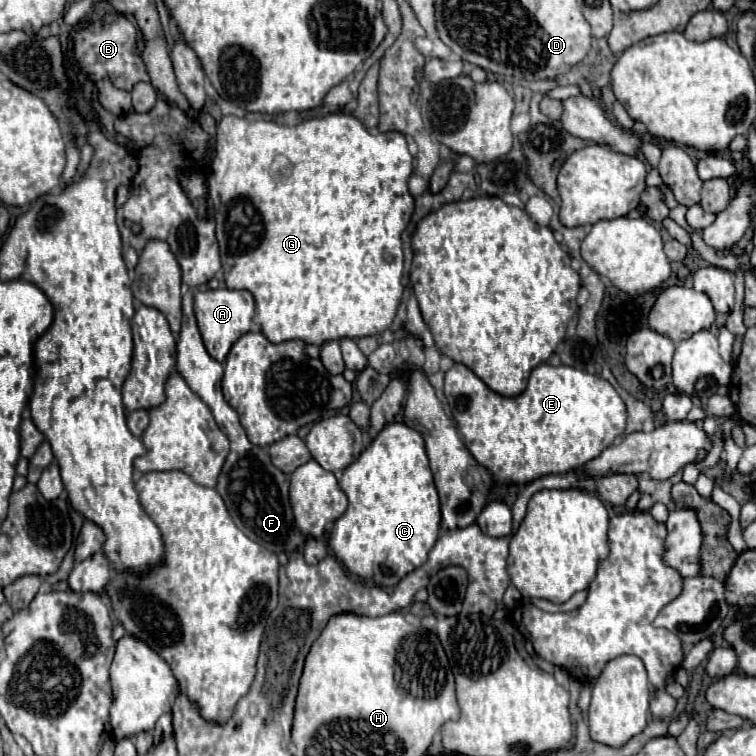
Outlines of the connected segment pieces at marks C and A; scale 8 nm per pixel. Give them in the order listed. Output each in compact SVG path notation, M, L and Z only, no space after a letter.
M403 422L385 424L361 456L345 468L339 486L347 494L349 506L335 522L329 549L349 572L373 580L381 588L391 588L425 564L439 536L441 512L425 440L415 428Z
M217 288L217 290L199 290L195 294L195 316L199 324L199 332L203 336L205 348L217 362L223 362L229 354L231 346L251 330L255 312L255 300L249 290L231 290L231 288Z

